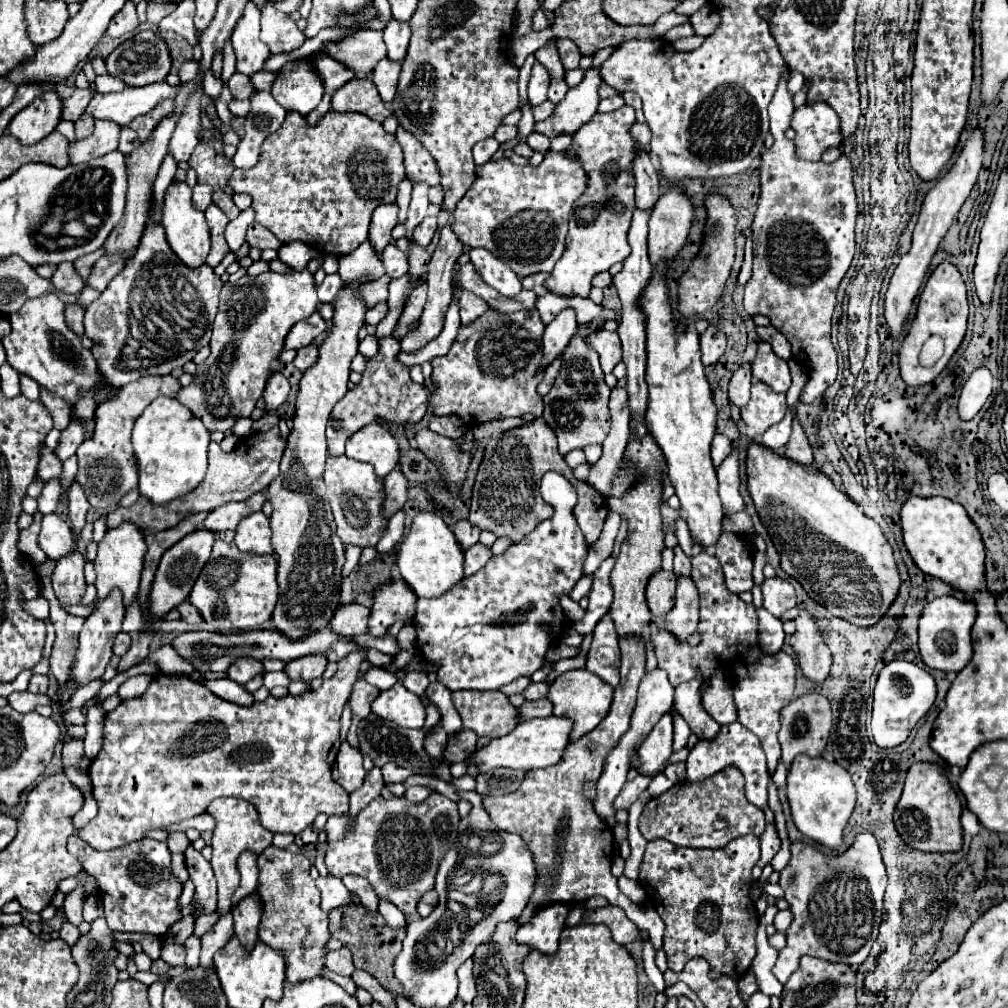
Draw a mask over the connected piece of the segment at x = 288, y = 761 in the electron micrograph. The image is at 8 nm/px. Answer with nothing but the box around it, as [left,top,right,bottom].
[80,651,364,849]

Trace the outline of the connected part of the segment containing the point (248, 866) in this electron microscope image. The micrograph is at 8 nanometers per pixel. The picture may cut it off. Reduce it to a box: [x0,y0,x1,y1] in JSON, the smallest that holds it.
[232,851,258,905]

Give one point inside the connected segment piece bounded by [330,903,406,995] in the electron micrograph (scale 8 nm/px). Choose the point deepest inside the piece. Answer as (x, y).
(372, 943)

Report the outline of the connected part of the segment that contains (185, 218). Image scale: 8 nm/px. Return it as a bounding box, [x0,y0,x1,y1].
[162,181,210,267]

